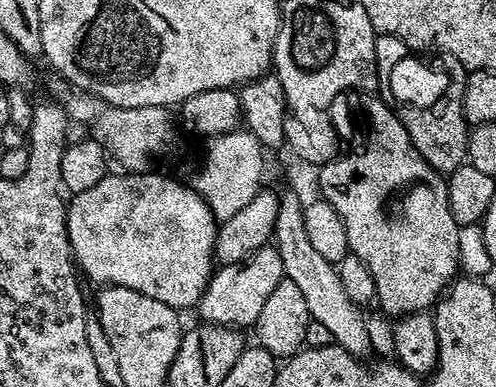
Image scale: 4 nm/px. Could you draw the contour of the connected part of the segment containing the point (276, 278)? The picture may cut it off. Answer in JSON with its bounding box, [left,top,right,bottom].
[197,247,284,326]

